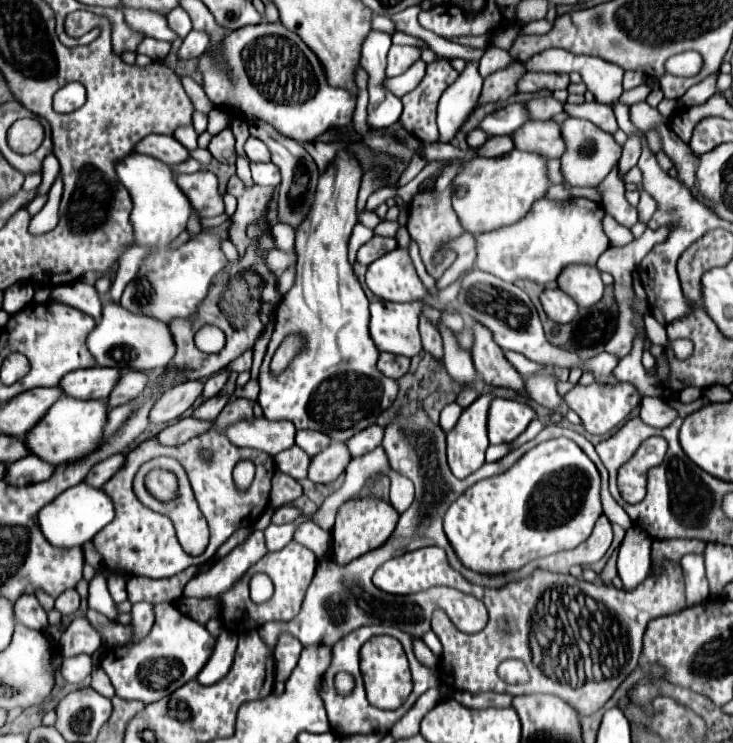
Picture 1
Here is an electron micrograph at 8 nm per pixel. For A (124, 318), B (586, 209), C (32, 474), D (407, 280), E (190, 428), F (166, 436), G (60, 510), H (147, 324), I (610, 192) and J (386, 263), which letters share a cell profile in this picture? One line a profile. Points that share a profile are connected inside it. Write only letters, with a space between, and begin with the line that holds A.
A H
B
C
D J
E F
G
I

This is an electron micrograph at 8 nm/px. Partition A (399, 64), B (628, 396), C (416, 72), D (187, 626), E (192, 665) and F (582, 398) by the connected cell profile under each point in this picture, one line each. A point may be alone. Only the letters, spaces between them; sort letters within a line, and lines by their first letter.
A
B F
C
D E

